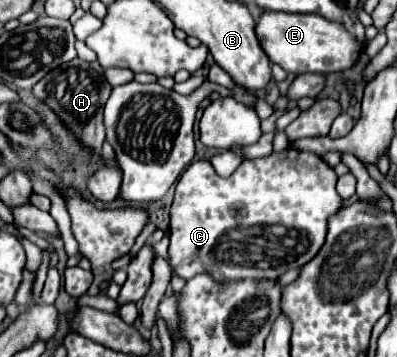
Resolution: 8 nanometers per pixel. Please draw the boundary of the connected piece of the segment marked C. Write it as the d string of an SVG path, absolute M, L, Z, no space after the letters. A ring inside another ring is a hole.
M291 148L273 152L267 158L241 162L229 178L221 178L209 160L191 162L177 182L171 206L169 264L173 274L183 280L209 274L217 284L227 284L235 280L277 280L287 270L301 268L323 246L327 218L343 206L335 182L337 174L323 158ZM253 226L283 226L287 234L239 230ZM223 260L235 268L249 268L249 274L219 274L209 270L219 266L215 262Z

